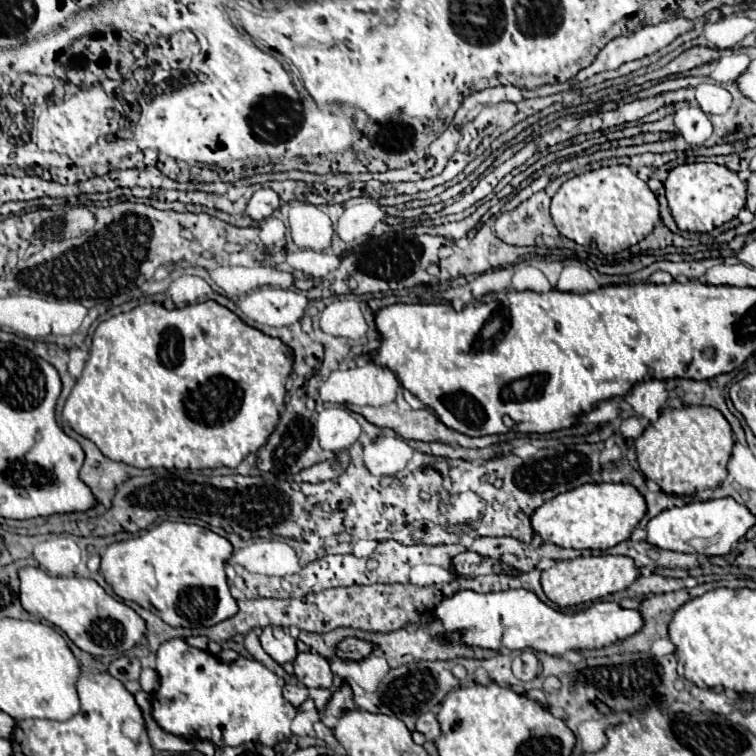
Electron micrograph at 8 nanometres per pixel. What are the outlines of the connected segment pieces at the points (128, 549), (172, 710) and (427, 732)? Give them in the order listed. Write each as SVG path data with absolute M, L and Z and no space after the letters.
M162 521L160 525L152 527L152 531L146 531L140 537L108 545L102 555L100 573L118 597L124 597L124 601L134 601L140 607L150 609L172 627L210 627L232 617L238 611L238 605L230 595L224 573L224 563L228 561L230 553L230 541L212 533L206 527Z
M170 639L160 645L156 653L156 673L160 675L160 689L152 699L152 717L154 721L172 735L184 739L208 739L216 747L228 745L238 747L248 741L260 741L262 745L276 747L278 743L290 739L290 723L298 709L284 699L282 687L284 679L266 669L256 659L240 657L234 663L222 663L214 655L190 647L184 639Z
M422 713L418 717L416 731L420 731L426 737L426 741L436 741L436 737L440 737L440 725L432 713Z

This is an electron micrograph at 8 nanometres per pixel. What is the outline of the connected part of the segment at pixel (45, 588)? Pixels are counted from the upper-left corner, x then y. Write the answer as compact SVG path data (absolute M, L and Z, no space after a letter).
M22 567L18 577L22 607L30 615L38 613L42 619L62 629L82 651L94 657L114 657L140 643L144 635L144 619L126 603L110 597L94 579L75 575L54 577L36 567Z

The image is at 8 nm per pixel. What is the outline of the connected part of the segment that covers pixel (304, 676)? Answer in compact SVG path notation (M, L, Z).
M314 651L298 653L298 657L294 659L294 675L306 687L332 687L334 685L334 675L330 671L328 659Z

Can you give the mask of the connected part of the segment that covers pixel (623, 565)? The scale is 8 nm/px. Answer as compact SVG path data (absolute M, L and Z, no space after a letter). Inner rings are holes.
M624 555L576 557L568 561L556 561L552 567L542 571L542 589L548 595L548 599L556 603L558 607L570 607L570 605L582 605L582 603L596 601L616 591L624 591L636 581L638 575L640 573L634 561Z

